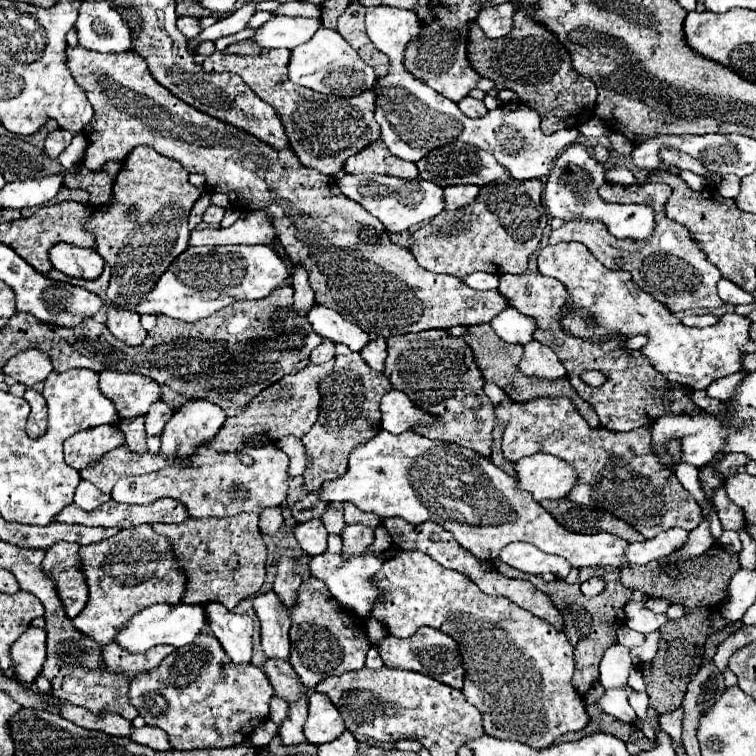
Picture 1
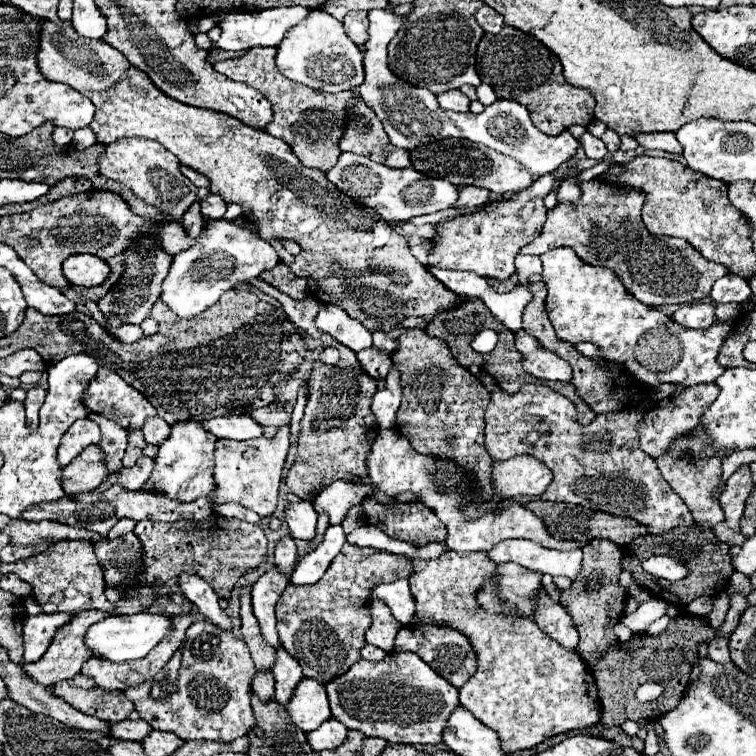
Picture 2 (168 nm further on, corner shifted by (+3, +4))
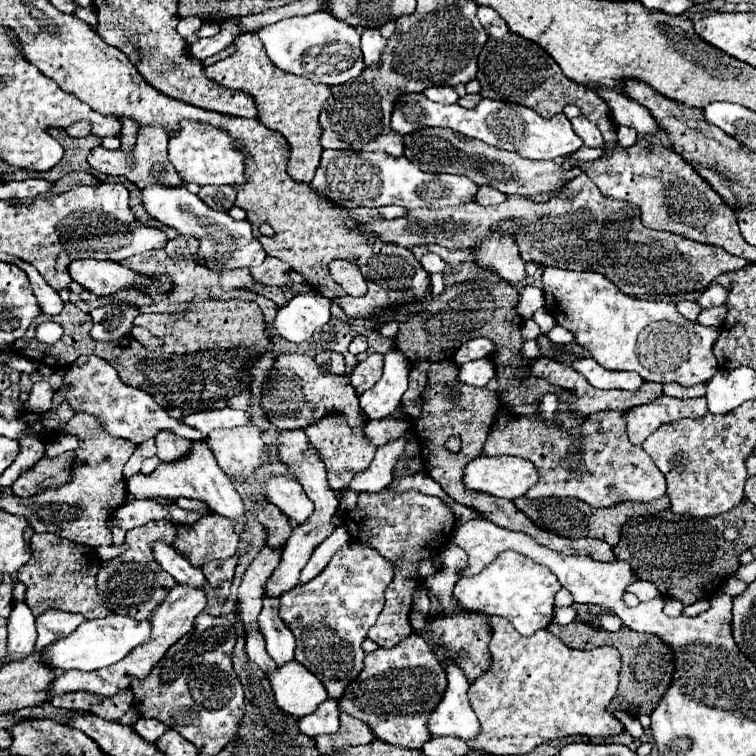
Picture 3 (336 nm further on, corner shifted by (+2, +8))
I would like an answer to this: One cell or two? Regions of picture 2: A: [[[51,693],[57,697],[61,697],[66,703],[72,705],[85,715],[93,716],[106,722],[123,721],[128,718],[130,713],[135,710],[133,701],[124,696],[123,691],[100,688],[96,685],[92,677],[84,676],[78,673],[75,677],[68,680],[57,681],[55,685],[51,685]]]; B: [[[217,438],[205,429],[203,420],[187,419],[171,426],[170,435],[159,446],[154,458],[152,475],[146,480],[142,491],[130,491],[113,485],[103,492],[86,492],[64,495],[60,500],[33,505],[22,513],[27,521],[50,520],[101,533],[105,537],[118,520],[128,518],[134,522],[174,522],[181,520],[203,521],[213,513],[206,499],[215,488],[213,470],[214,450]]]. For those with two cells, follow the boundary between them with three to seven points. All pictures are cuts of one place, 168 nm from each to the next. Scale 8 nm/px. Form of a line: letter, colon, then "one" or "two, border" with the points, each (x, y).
A: one
B: two, border (142, 491), (162, 493), (173, 499), (184, 501), (191, 501), (200, 496), (205, 497)

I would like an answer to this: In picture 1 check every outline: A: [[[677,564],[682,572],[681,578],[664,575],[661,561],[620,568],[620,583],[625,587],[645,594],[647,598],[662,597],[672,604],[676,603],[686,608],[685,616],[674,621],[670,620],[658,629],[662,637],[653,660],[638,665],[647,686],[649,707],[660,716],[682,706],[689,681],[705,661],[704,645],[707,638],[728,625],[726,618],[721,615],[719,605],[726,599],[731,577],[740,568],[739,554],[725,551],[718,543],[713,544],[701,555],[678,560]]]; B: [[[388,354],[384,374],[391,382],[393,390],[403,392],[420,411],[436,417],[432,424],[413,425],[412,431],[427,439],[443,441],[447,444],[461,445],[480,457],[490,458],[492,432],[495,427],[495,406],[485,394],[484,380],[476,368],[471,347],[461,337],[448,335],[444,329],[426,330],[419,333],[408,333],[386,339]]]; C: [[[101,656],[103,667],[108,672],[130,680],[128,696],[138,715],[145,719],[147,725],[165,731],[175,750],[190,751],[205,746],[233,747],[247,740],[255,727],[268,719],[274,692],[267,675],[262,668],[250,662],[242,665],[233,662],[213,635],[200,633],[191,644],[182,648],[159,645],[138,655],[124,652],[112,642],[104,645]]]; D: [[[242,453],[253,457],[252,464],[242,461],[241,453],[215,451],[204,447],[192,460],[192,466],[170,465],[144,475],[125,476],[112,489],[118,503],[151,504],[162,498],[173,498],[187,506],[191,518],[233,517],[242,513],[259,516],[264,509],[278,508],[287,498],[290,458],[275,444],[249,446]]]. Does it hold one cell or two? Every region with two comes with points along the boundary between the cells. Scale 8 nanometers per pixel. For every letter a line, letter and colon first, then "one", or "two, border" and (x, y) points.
A: two, border (718, 605), (700, 605), (686, 609)
B: one
C: two, border (176, 648), (152, 671), (144, 672), (130, 680)
D: one

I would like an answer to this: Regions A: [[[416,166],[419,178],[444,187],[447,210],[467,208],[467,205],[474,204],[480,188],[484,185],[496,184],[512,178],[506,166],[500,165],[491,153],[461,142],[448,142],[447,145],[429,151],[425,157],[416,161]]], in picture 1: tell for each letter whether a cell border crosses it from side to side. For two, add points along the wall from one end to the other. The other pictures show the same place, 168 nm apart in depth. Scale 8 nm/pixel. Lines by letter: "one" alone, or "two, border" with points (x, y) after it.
A: two, border (480, 187), (477, 184), (455, 184), (444, 188)

